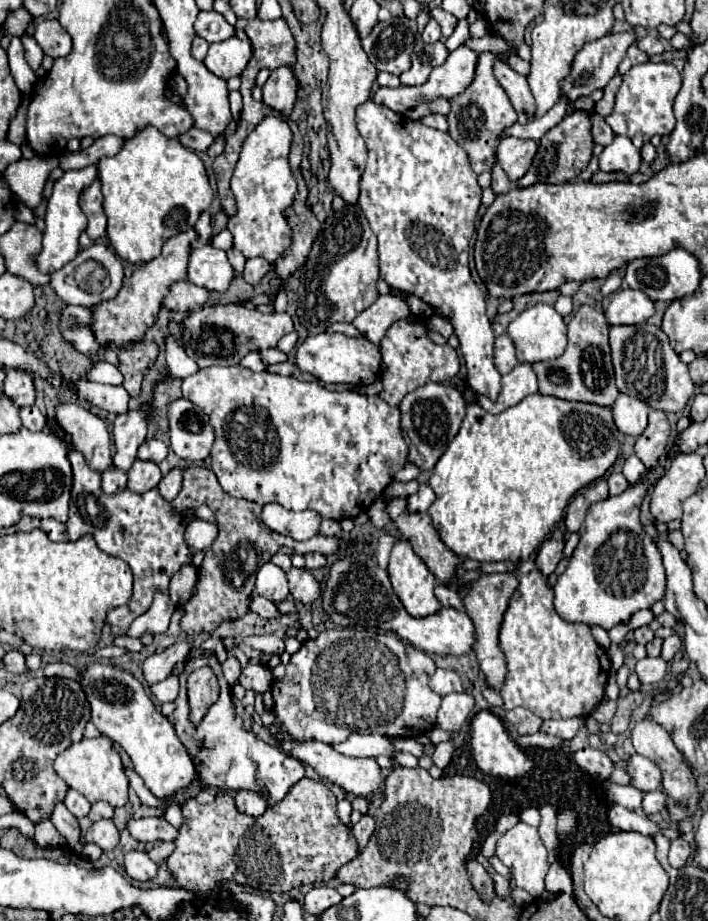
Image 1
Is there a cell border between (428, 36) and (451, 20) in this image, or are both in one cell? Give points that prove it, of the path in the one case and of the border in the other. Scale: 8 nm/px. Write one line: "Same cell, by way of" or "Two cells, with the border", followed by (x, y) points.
Two cells, with the border (429, 17), (437, 21), (438, 26), (440, 26), (441, 28), (443, 39)

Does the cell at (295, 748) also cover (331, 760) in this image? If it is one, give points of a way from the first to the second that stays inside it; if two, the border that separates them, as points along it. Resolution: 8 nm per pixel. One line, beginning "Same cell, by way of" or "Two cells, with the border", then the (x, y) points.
Same cell, by way of (328, 760)

